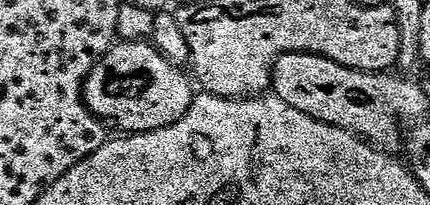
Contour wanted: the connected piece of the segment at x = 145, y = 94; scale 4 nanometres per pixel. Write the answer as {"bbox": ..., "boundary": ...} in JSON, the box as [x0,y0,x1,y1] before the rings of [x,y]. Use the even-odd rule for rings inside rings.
{"bbox":[82,40,195,135],"boundary":[[[118,40],[92,68],[82,87],[82,97],[95,118],[114,125],[118,132],[127,135],[152,132],[179,122],[194,103],[195,87],[182,73],[149,41]]]}

